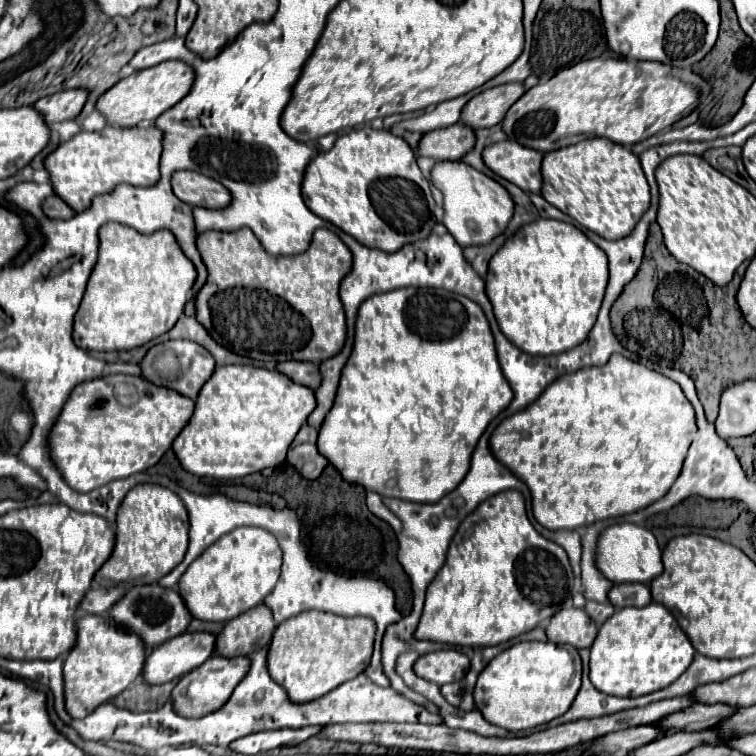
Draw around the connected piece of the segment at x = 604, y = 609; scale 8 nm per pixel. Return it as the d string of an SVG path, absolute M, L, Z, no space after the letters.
M587 602L585 604L585 612L591 616L591 620L597 624L597 626L601 626L613 612L615 612L615 608L611 606L611 604L599 604L599 602Z

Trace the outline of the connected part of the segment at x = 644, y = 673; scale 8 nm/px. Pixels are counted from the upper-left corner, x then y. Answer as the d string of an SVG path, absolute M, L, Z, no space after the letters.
M651 602L645 608L623 608L599 628L591 646L589 680L613 696L643 696L673 684L689 668L693 656L687 634L665 606Z

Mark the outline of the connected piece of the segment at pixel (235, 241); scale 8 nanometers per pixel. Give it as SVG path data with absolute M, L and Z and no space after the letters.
M249 228L237 232L201 232L197 234L197 248L207 266L207 282L195 296L195 318L217 344L267 366L285 360L319 364L343 348L345 312L339 300L339 284L351 270L353 256L333 232L325 228L315 230L309 248L295 256L267 254Z

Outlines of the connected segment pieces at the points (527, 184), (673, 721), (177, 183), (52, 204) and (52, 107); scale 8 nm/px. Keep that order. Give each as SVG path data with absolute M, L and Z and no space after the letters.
M509 140L491 144L483 150L483 162L487 164L487 168L491 168L497 176L513 182L525 192L541 190L541 160L541 152L531 152L529 148L523 148L521 144Z
M695 704L691 708L683 708L679 712L673 712L665 718L661 718L659 722L655 722L655 726L663 732L663 734L671 734L671 732L701 732L703 728L711 728L711 724L717 724L719 720L723 720L723 716L731 716L731 712L735 712L737 708L731 706L723 706L723 704L713 704L713 706L705 706L705 704Z
M173 172L171 188L173 194L189 206L223 208L229 204L227 188L221 188L215 180L199 172Z
M57 196L45 198L43 204L41 204L41 208L43 208L43 212L45 212L47 218L57 218L57 220L69 220L69 218L75 214L75 212L73 212L71 208L67 208Z
M63 90L63 92L51 94L51 96L39 98L33 104L33 108L37 108L37 112L41 112L41 116L47 124L53 124L53 122L63 122L63 120L77 118L85 100L87 100L87 92Z

